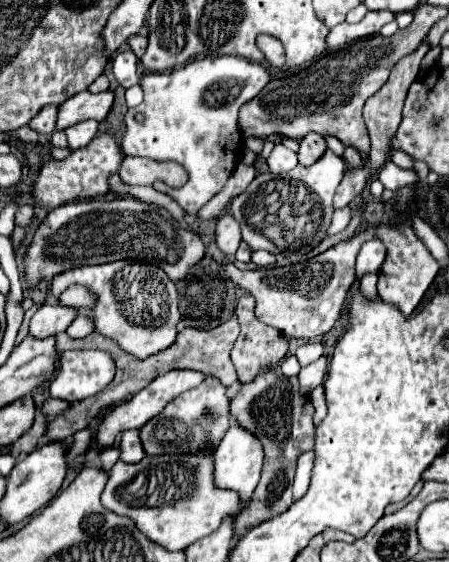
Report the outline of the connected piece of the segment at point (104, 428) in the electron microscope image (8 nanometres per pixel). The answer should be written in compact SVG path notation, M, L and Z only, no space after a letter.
M170 370L170 372L164 372L160 376L156 376L146 388L142 388L140 392L136 392L130 400L114 406L114 410L102 420L94 440L100 444L100 446L112 446L114 444L114 438L118 436L118 432L124 432L124 430L132 430L132 428L142 428L142 424L146 424L146 420L150 420L150 416L156 416L158 412L162 412L162 408L178 394L194 388L194 384L200 384L204 380L204 374L200 372L194 372L194 370Z

